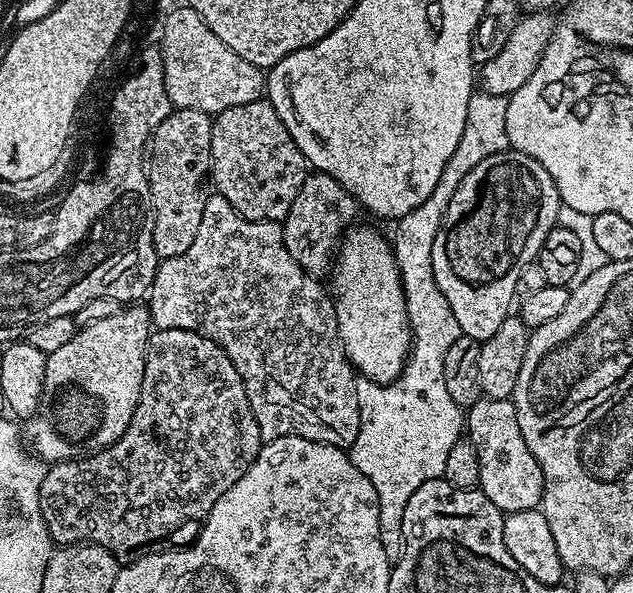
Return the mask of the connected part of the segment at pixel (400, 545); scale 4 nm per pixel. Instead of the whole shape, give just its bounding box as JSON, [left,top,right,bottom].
[349,91,509,563]

